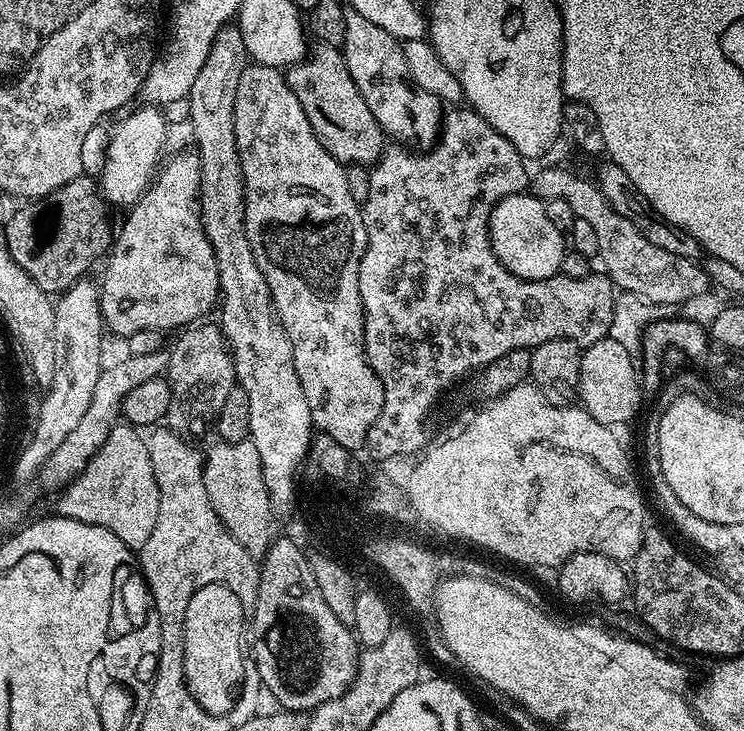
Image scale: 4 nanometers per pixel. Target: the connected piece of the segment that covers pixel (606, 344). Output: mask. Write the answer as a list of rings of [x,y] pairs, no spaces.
[[[609,338],[587,345],[583,354],[578,400],[584,411],[589,412],[598,422],[609,426],[634,419],[640,408],[640,400],[642,401],[641,377],[634,357],[626,352],[621,343]]]

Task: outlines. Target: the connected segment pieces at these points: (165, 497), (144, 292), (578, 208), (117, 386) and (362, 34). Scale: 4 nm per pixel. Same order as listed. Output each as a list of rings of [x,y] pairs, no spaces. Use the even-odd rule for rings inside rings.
[[[167,426],[157,427],[153,432],[156,433],[149,435],[146,443],[154,466],[154,482],[158,482],[158,526],[154,526],[146,546],[138,549],[138,568],[160,619],[160,633],[164,635],[160,648],[176,648],[180,608],[186,608],[200,587],[208,583],[224,584],[238,596],[244,609],[255,608],[260,564],[224,528],[220,515],[210,506],[204,485],[204,456]]]
[[[195,151],[176,152],[172,157],[169,155],[163,161],[162,167],[159,169],[158,175],[155,177],[154,183],[149,187],[148,191],[127,209],[124,225],[119,225],[118,231],[115,233],[110,251],[107,253],[106,261],[108,265],[104,268],[104,281],[99,281],[100,290],[100,317],[104,319],[105,329],[109,333],[112,332],[121,338],[127,338],[138,334],[138,330],[165,330],[164,328],[183,329],[185,326],[195,325],[197,322],[203,321],[208,311],[217,307],[220,298],[220,279],[218,278],[218,266],[216,265],[216,255],[212,249],[212,243],[209,242],[207,234],[204,233],[204,226],[200,223],[200,213],[198,211],[198,197],[200,195],[200,158]]]
[[[544,168],[537,176],[535,173],[531,177],[530,188],[545,202],[554,198],[562,198],[562,202],[566,202],[574,209],[577,220],[590,222],[590,226],[593,227],[596,237],[598,237],[598,260],[604,263],[603,271],[621,293],[629,292],[652,304],[681,306],[687,299],[709,291],[708,273],[696,260],[687,260],[678,254],[670,254],[670,250],[662,250],[662,246],[654,246],[654,242],[650,242],[650,238],[646,238],[646,234],[642,234],[642,230],[638,230],[638,226],[634,226],[634,222],[630,222],[630,218],[618,214],[618,210],[614,210],[614,206],[610,206],[610,202],[601,192],[599,184],[593,182],[589,177],[588,180],[576,172],[571,172],[568,168]]]
[[[161,350],[154,354],[142,356],[125,355],[122,358],[116,364],[110,367],[107,365],[101,369],[86,413],[82,416],[81,421],[74,426],[74,430],[70,430],[70,434],[63,440],[62,445],[54,450],[54,454],[40,468],[36,480],[44,489],[54,490],[53,492],[59,491],[65,484],[71,483],[73,478],[88,465],[90,458],[105,444],[110,430],[119,421],[126,394],[143,382],[163,375],[168,368],[169,351]]]
[[[345,7],[346,34],[342,51],[344,61],[354,78],[354,86],[366,98],[370,114],[380,123],[385,137],[412,150],[427,150],[440,139],[442,127],[441,100],[409,82],[408,67],[401,41],[396,40],[380,26],[362,18],[357,10]]]

